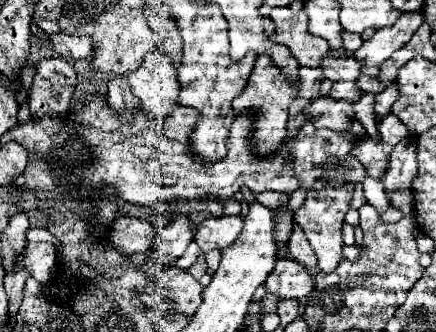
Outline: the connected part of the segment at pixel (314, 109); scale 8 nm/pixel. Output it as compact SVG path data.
M321 96L303 112L315 122L317 128L331 128L337 132L349 130L349 122L355 118L353 116L353 106L349 102L335 102L329 96Z

